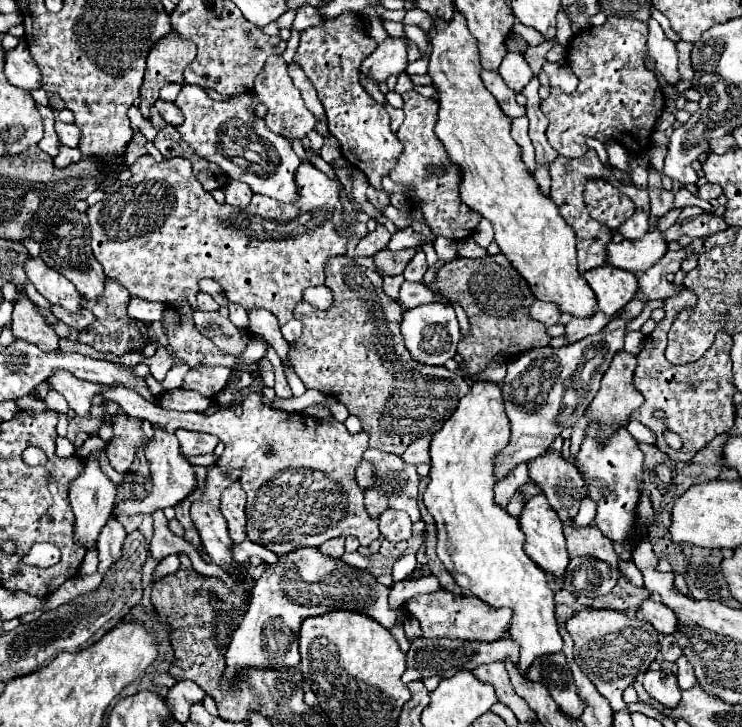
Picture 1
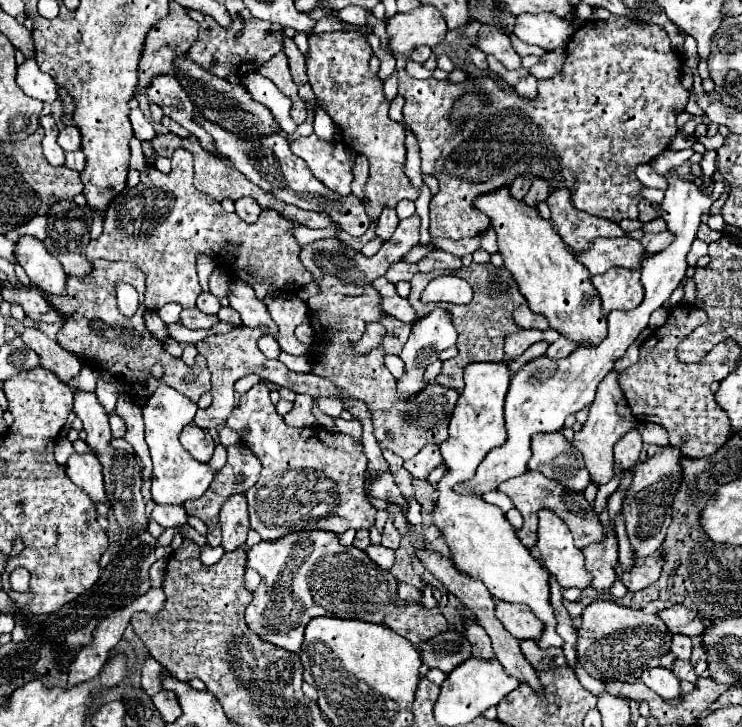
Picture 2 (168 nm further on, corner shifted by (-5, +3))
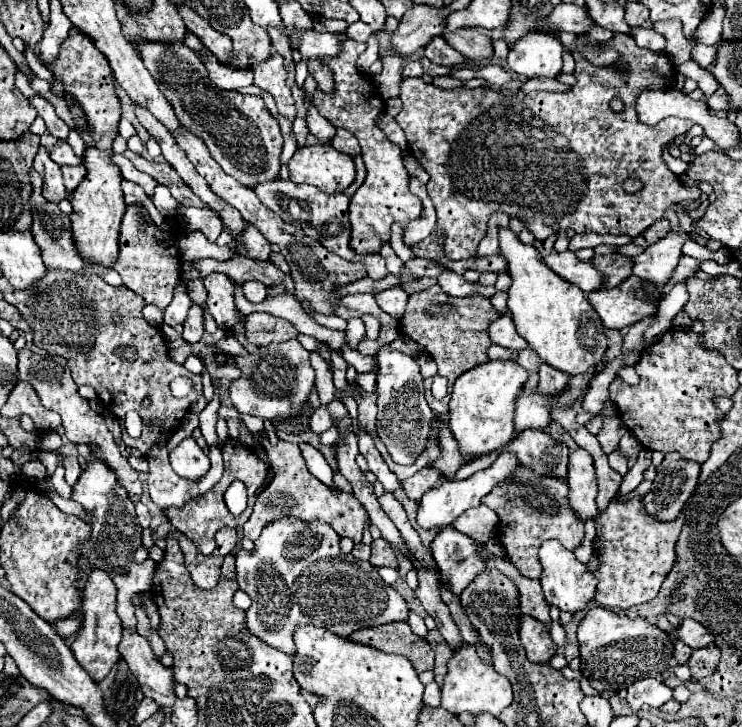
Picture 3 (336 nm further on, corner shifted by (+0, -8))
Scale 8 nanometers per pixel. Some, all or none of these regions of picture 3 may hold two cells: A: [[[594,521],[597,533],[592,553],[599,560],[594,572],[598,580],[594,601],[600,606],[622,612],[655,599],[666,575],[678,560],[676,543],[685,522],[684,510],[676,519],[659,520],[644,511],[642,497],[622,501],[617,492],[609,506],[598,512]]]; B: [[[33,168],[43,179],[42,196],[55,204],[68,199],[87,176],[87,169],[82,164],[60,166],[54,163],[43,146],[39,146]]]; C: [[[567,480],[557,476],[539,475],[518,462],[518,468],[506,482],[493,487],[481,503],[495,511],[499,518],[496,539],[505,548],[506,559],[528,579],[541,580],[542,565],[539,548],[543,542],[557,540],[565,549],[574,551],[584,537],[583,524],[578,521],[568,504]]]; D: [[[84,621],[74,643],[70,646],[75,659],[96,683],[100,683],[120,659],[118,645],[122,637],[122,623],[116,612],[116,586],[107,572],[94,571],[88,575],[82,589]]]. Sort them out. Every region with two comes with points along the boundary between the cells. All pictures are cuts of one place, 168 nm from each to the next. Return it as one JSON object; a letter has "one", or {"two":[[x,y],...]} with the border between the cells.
{"A":"one","B":{"two":[[60,166],[63,184],[70,193]]},"C":"one","D":"one"}

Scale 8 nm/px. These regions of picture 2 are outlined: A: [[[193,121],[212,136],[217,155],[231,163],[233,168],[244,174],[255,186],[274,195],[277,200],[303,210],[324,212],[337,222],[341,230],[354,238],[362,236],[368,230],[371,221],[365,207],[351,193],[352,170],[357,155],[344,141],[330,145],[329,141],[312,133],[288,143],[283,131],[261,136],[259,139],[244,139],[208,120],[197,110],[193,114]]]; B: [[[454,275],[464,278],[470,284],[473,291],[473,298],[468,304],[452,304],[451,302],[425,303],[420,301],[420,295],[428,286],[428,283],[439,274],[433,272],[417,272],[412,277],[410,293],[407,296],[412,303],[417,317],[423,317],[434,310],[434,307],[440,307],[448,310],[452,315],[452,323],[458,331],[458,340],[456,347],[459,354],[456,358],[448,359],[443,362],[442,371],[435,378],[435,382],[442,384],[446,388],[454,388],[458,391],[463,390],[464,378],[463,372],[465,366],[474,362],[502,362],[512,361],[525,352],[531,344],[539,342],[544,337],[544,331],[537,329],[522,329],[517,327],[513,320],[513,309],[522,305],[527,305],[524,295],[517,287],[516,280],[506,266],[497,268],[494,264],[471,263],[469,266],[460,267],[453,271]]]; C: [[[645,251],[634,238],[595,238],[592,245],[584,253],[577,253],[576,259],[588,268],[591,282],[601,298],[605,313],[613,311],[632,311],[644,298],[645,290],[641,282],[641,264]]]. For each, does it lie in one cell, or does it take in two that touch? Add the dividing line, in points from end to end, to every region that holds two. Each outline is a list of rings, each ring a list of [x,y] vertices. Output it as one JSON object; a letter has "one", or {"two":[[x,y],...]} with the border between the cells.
{"A":{"two":[[289,143],[289,149],[301,157],[311,172],[330,190],[340,194],[351,193]]},"B":{"two":[[523,330],[509,334],[506,337],[503,343],[505,360]]},"C":{"two":[[639,269],[614,266],[602,273],[591,276]]}}

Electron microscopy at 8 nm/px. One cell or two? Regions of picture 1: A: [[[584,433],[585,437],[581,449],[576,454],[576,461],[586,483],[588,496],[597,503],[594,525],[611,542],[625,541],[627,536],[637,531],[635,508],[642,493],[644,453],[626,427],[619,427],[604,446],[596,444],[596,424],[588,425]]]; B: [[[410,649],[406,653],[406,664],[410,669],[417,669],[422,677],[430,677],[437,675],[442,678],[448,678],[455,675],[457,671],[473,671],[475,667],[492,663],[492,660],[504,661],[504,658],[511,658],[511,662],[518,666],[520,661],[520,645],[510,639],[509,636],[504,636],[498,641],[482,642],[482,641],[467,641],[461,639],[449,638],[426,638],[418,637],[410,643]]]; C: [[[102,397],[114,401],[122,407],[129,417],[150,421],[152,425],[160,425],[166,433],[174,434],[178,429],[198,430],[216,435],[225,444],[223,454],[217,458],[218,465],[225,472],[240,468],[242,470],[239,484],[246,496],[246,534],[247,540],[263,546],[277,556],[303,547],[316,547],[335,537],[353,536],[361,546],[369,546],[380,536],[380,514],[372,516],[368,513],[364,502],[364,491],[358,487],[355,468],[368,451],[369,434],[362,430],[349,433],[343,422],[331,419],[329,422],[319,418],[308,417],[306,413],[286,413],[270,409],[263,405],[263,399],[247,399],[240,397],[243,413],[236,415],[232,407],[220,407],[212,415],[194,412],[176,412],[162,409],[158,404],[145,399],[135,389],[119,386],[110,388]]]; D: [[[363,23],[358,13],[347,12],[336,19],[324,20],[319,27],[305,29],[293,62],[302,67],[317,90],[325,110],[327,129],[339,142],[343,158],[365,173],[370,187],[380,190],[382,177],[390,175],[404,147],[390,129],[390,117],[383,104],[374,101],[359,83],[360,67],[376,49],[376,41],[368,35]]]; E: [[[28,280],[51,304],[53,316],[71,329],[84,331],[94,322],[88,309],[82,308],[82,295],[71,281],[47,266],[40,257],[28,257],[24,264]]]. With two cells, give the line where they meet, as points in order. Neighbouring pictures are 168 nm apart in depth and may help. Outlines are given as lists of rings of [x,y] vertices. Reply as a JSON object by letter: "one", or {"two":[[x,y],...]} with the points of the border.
{"A":"one","B":"one","C":"one","D":"one","E":{"two":[[51,304],[58,304],[73,312],[81,308]]}}

